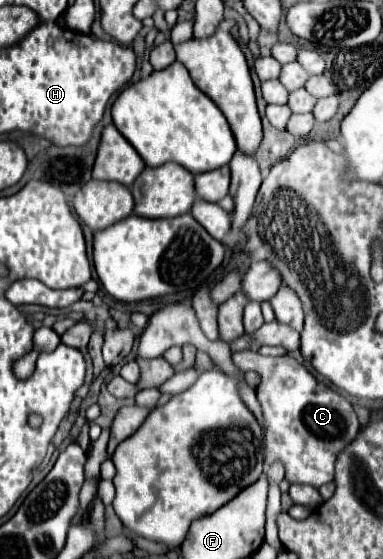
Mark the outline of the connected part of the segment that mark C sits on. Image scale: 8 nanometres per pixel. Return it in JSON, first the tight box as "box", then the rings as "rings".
{"box":[233,349,359,487],"rings":[[[247,349],[233,353],[233,363],[239,369],[255,371],[261,377],[261,383],[257,387],[257,399],[261,403],[267,423],[267,463],[271,465],[275,459],[283,461],[285,477],[289,483],[321,487],[333,481],[333,467],[339,451],[349,445],[359,431],[359,419],[351,403],[337,391],[317,381],[291,355],[261,357],[259,353]]]}

